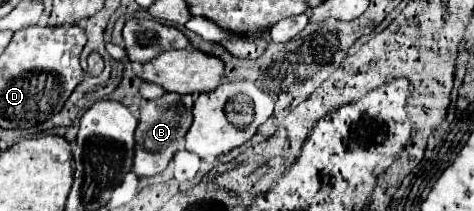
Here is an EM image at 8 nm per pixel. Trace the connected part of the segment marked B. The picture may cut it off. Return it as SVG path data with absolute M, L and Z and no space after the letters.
M166 94L158 100L148 100L140 108L140 124L136 128L136 158L134 158L134 172L144 176L154 176L166 170L168 162L174 158L176 150L182 146L184 136L192 122L192 96L180 96L180 94Z

